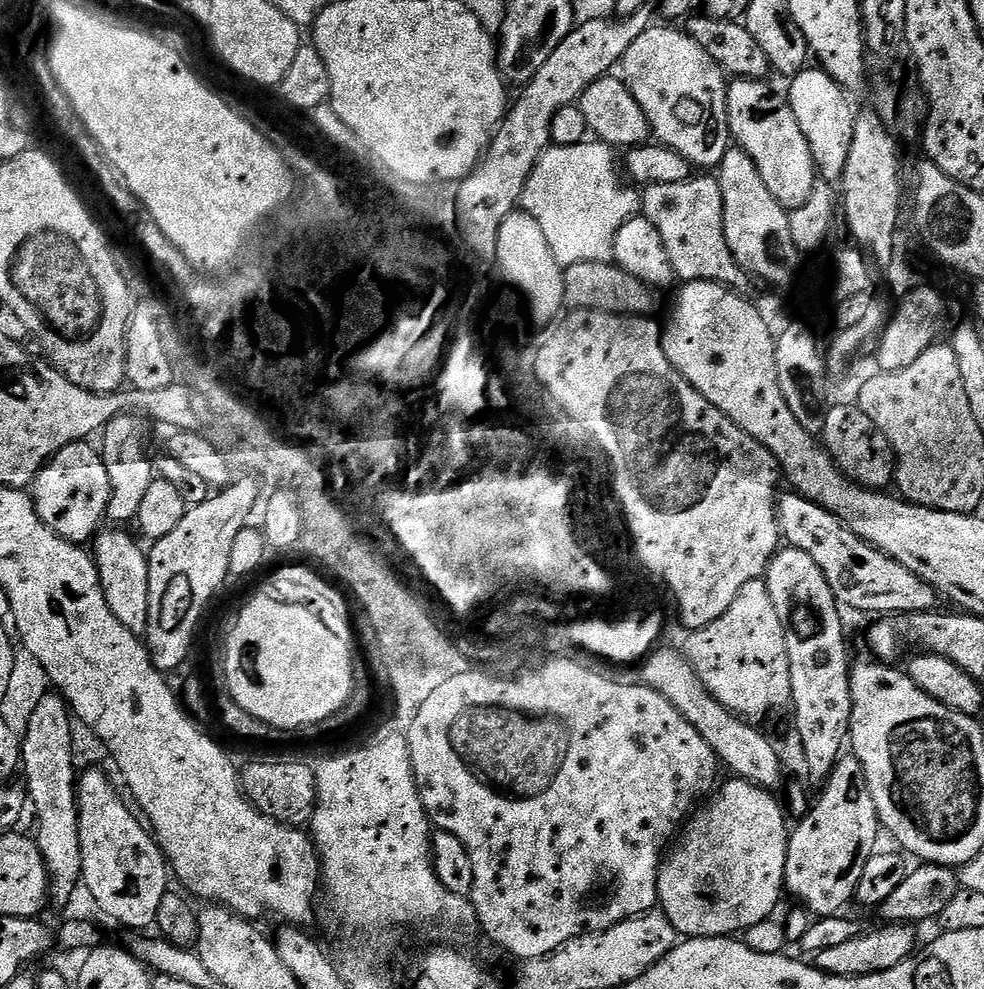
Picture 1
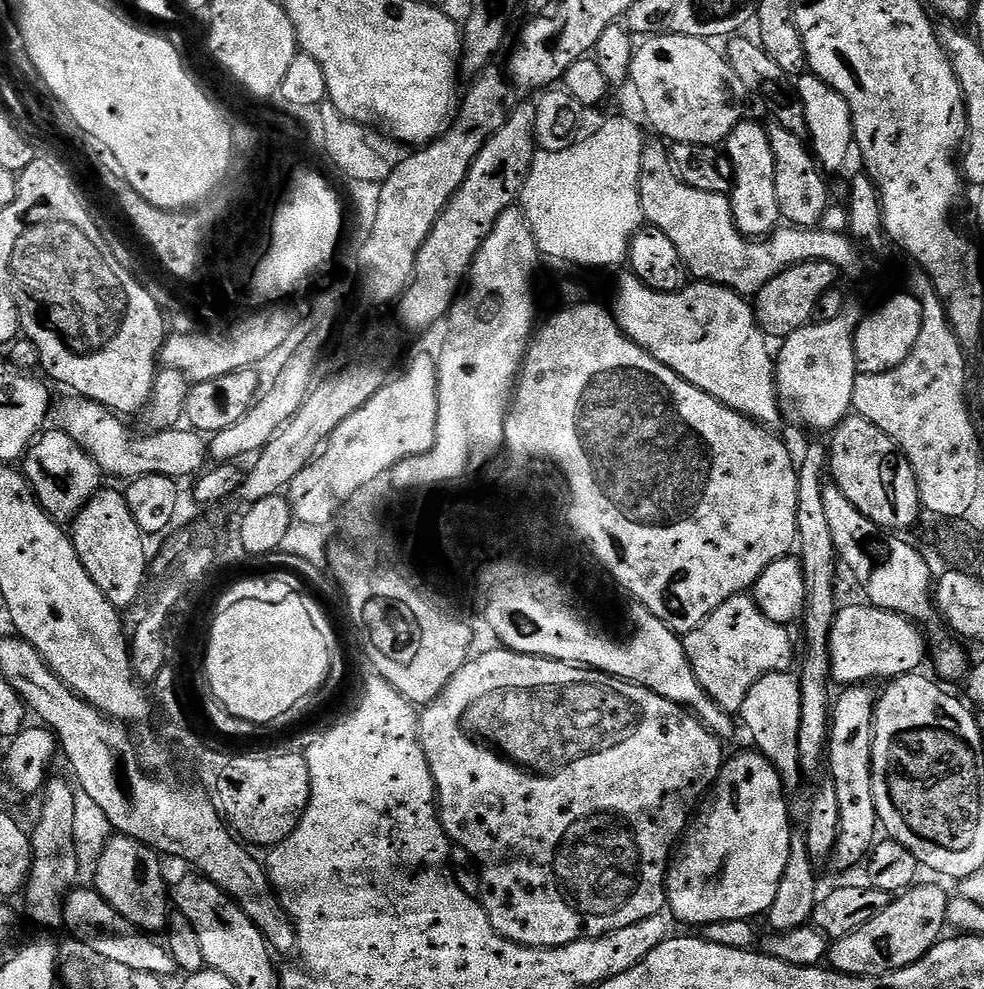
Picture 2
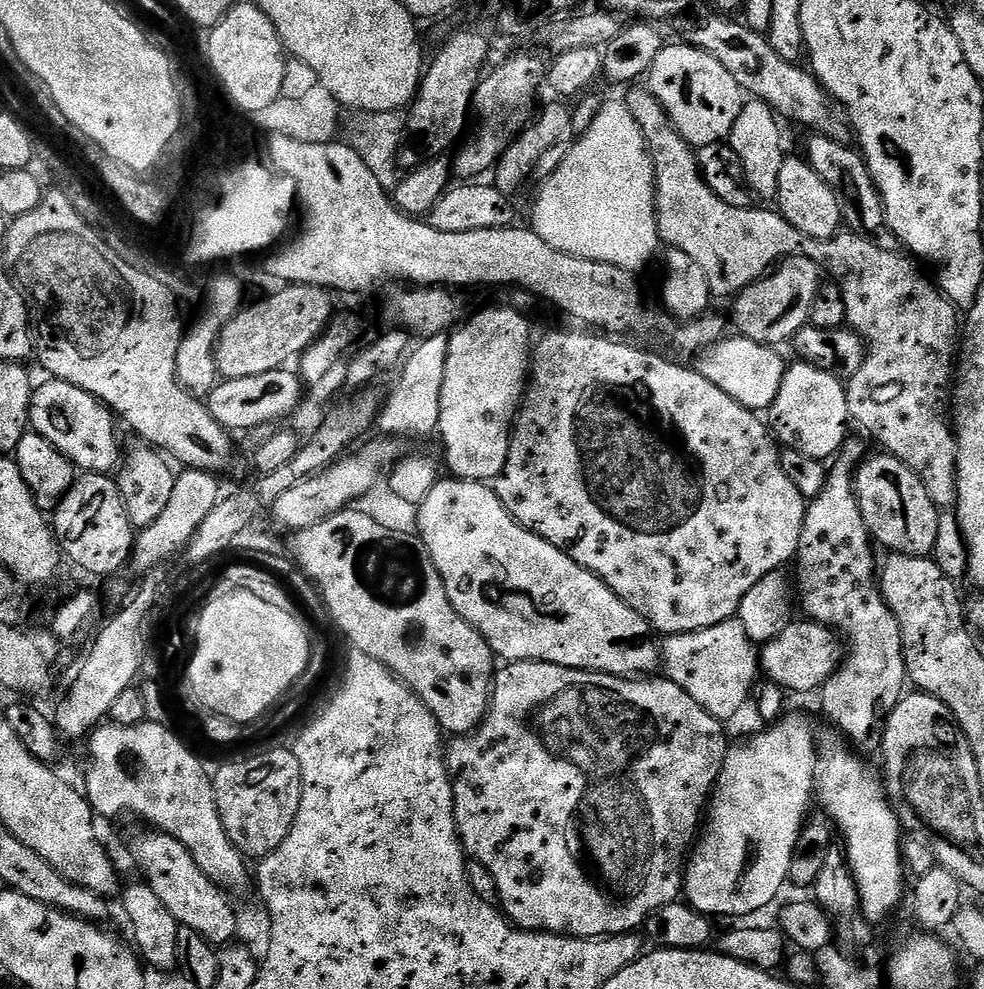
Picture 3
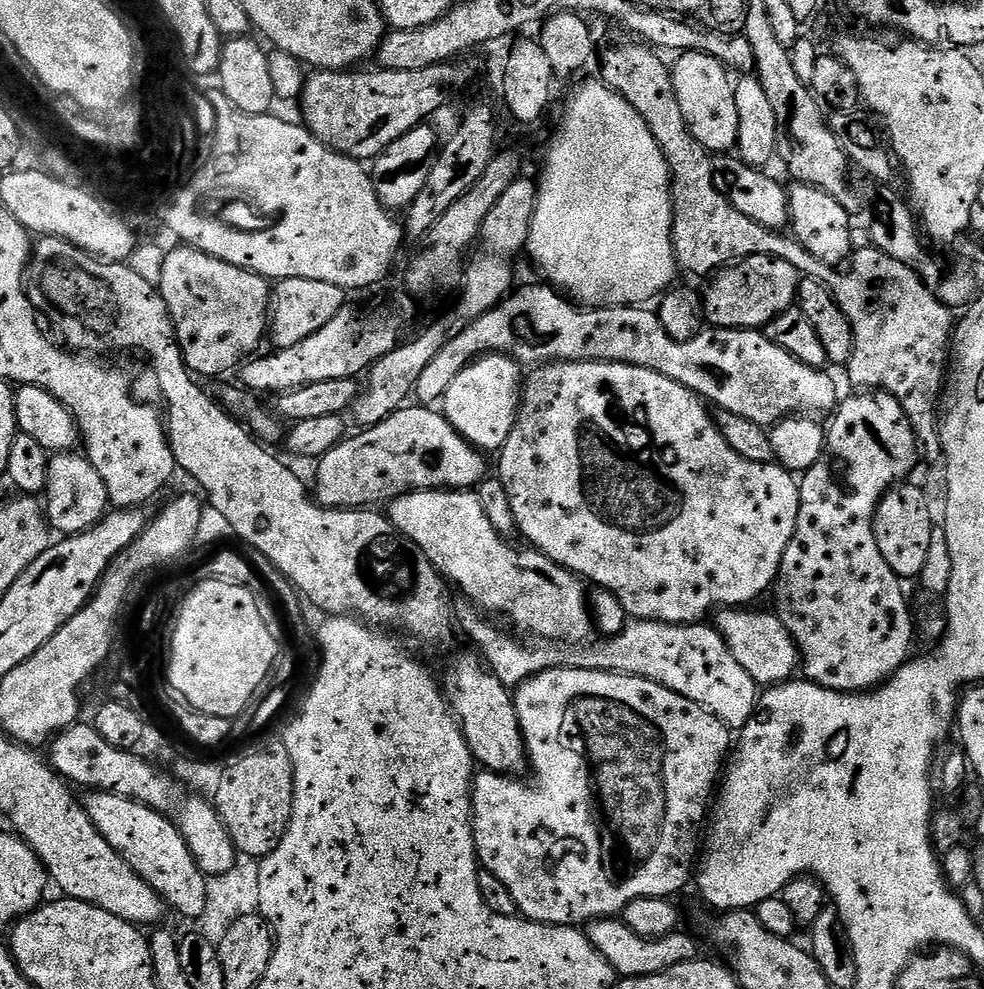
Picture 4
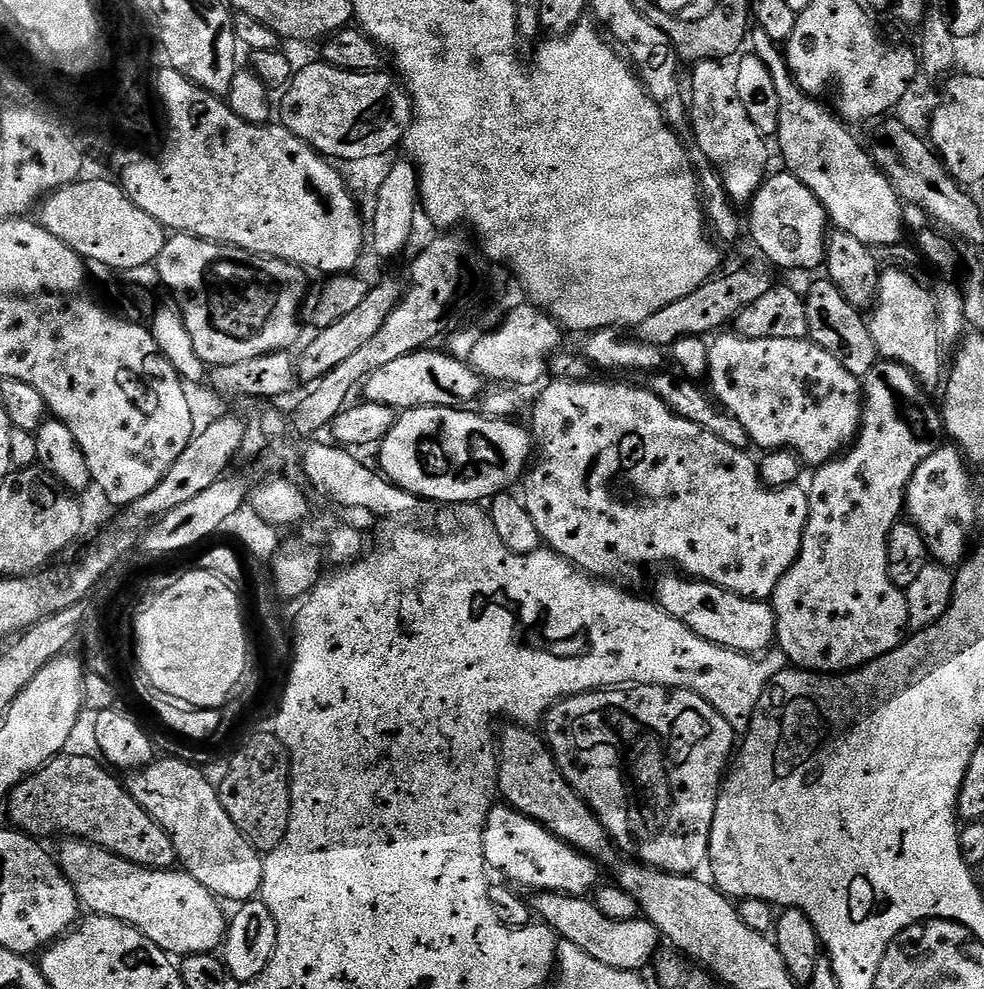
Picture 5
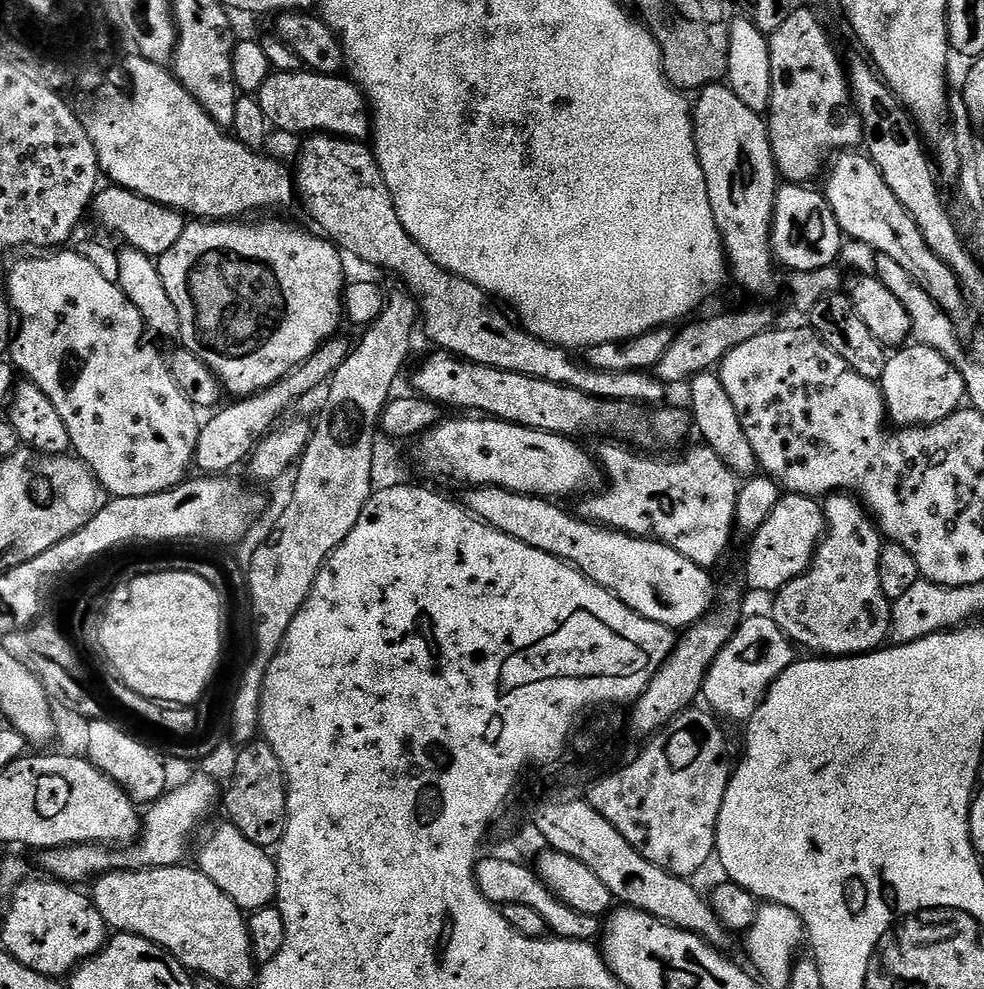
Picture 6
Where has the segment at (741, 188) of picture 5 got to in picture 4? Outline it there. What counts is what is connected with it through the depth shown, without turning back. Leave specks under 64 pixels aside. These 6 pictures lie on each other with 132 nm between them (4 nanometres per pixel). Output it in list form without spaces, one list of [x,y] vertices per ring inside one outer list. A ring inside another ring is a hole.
[[[682,52],[675,60],[676,65],[673,63],[670,68],[674,94],[678,96],[678,106],[682,108],[682,118],[686,118],[686,126],[690,126],[690,134],[694,134],[694,138],[698,138],[698,142],[702,142],[702,146],[713,154],[731,153],[736,148],[738,138],[738,106],[734,106],[736,89],[729,69],[704,52]]]

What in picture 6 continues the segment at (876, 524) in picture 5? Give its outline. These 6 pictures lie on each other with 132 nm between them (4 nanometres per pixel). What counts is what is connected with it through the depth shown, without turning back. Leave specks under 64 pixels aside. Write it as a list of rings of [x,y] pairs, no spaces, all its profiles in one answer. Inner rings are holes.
[[[918,343],[897,349],[889,357],[886,374],[882,374],[878,383],[884,393],[888,419],[900,428],[922,428],[942,422],[966,400],[964,375],[940,352]],[[833,494],[823,501],[824,519],[826,521],[826,531],[824,539],[820,541],[820,547],[816,549],[816,556],[812,559],[812,565],[806,569],[798,578],[794,578],[786,587],[775,593],[770,609],[770,615],[775,620],[777,626],[788,635],[793,645],[805,648],[805,653],[815,654],[820,658],[839,658],[841,656],[862,656],[865,652],[875,652],[889,639],[892,631],[892,605],[893,601],[882,594],[882,582],[878,578],[878,562],[880,561],[880,552],[884,549],[885,541],[882,539],[882,533],[876,526],[876,521],[871,512],[864,507],[863,503],[852,494]]]

